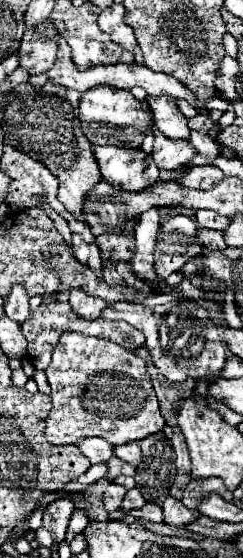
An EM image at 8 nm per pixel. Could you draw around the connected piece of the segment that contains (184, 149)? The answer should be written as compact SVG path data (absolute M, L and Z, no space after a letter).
M153 131L155 135L155 147L153 147L153 161L157 163L159 169L165 171L175 171L187 163L193 161L193 157L197 155L197 149L191 147L189 141L181 141L181 143L173 143L171 139L165 139L165 135L161 135L161 131Z

